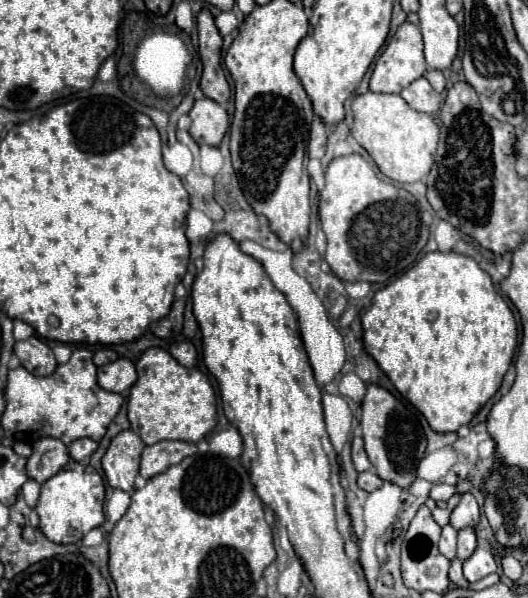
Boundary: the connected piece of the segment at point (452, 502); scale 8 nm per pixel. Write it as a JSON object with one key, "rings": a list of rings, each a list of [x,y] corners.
{"rings":[[[452,495],[447,502],[446,508],[441,509],[436,507],[436,510],[432,510],[432,516],[440,527],[444,527],[445,525],[449,524],[450,514],[454,507],[456,507],[456,503],[458,503],[458,501],[460,501],[460,495]]]}

